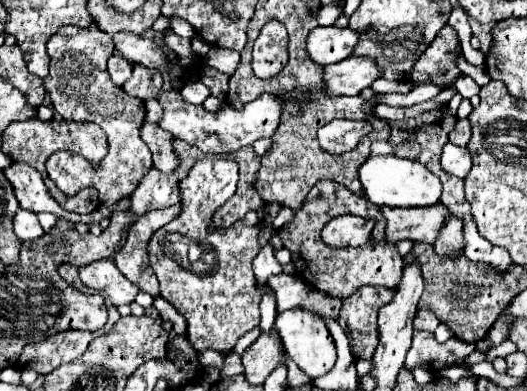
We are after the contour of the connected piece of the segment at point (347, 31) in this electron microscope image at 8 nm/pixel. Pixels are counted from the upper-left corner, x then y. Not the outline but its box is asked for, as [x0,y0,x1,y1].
[306,27,358,65]

